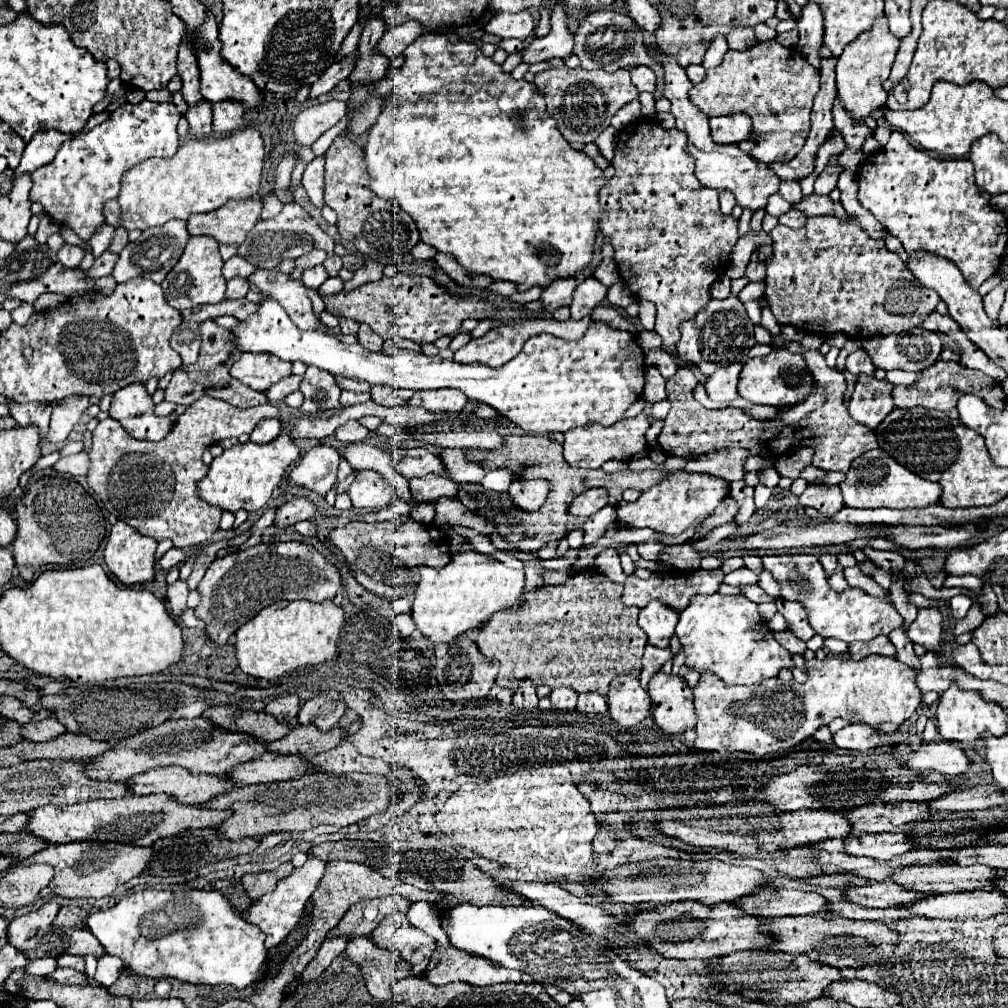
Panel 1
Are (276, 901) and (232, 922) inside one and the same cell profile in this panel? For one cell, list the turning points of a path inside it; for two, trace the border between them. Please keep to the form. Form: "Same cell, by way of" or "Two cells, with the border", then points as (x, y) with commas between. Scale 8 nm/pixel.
Two cells, with the border (242, 913), (242, 917), (246, 921), (249, 921), (251, 924), (255, 924), (255, 926), (258, 926), (265, 933), (265, 944), (268, 949)

